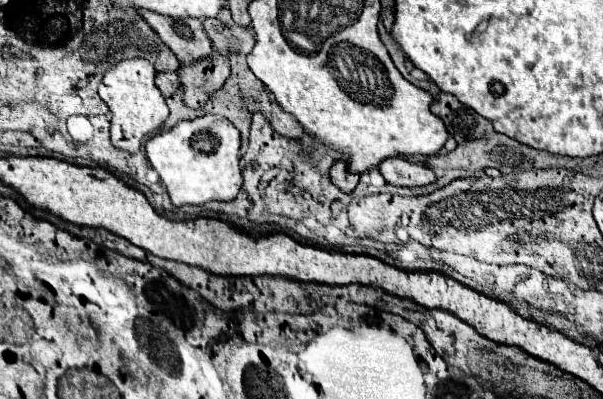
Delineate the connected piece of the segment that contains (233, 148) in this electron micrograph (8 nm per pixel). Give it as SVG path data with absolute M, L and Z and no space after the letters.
M203 114L193 120L181 120L173 128L161 130L149 138L145 148L151 166L159 172L159 178L175 206L205 204L211 200L233 200L241 190L241 134L223 116Z

